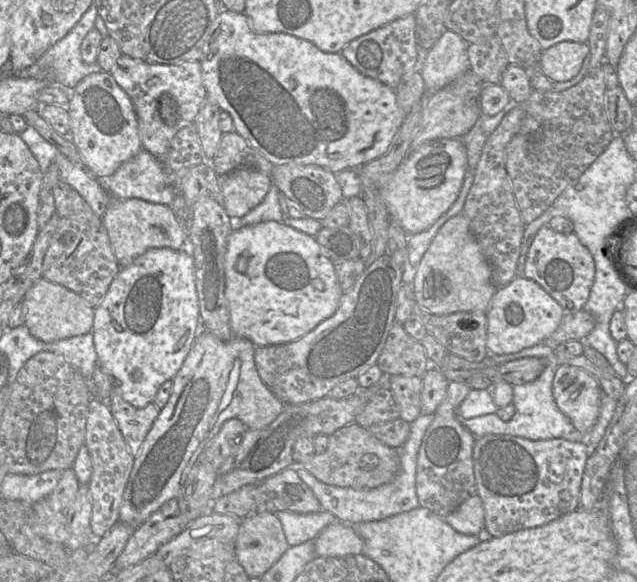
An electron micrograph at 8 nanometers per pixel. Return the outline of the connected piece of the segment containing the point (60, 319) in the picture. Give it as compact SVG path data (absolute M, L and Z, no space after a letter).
M41 278L27 291L22 305L24 325L33 337L42 342L51 343L92 332L95 308L75 292L57 283Z

